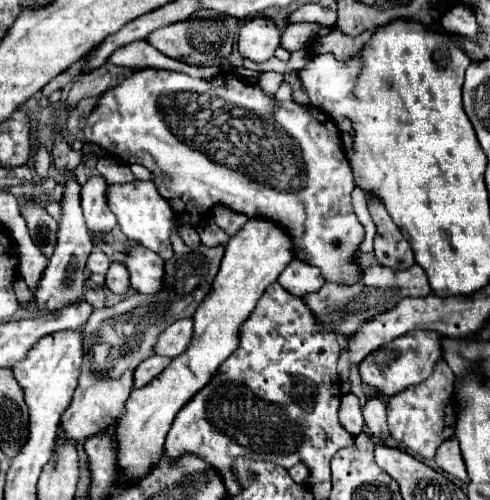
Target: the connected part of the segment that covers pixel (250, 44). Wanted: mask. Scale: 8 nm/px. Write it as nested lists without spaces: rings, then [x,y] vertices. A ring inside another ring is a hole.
[[[255,17],[247,21],[239,31],[239,53],[245,59],[263,63],[273,57],[275,49],[279,47],[279,37],[281,33],[271,17]]]

